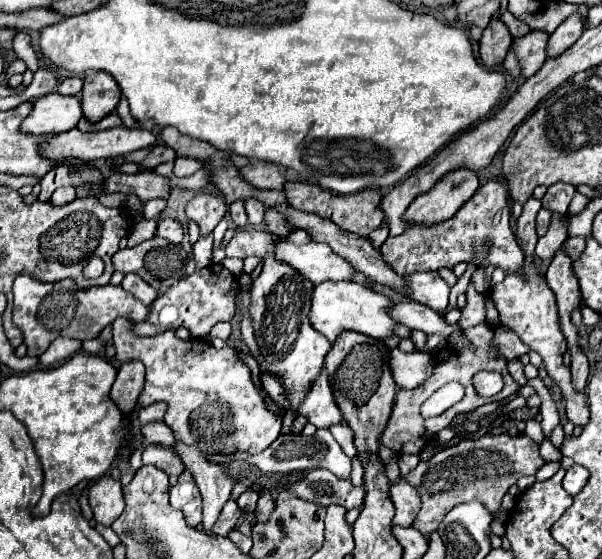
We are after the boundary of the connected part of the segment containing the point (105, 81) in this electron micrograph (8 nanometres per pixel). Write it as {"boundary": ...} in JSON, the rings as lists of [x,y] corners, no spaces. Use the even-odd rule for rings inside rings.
{"boundary":[[[91,72],[85,78],[83,92],[81,92],[81,104],[83,104],[83,114],[89,122],[97,122],[109,112],[113,112],[119,98],[121,98],[121,90],[115,84],[111,74]]]}

